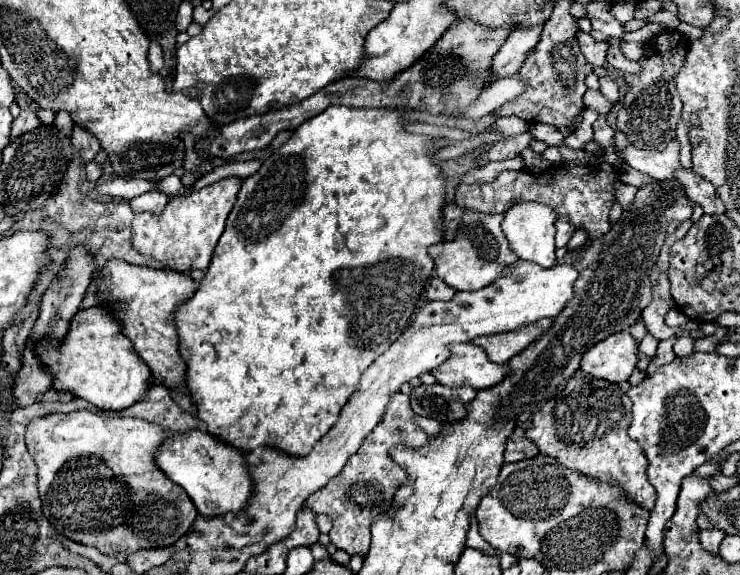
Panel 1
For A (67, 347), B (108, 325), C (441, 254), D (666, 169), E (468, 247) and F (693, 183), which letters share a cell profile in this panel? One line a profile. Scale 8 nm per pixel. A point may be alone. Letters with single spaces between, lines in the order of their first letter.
A B
C E
D
F

